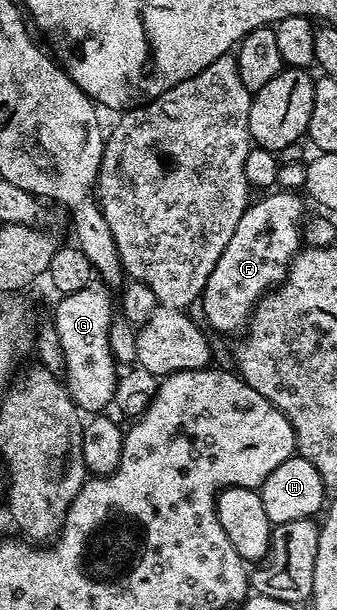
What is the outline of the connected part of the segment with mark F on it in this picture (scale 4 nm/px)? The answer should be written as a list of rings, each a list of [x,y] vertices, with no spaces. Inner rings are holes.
[[[270,191],[259,196],[259,201],[251,200],[244,215],[240,215],[228,247],[216,259],[216,267],[212,267],[212,275],[202,288],[202,313],[216,332],[241,334],[258,302],[282,284],[303,244],[303,198],[298,196],[294,191]]]

